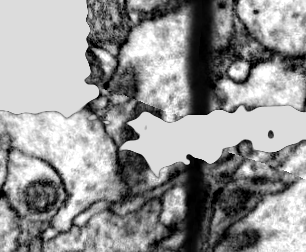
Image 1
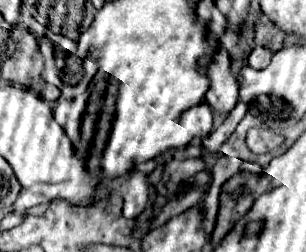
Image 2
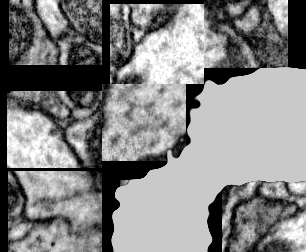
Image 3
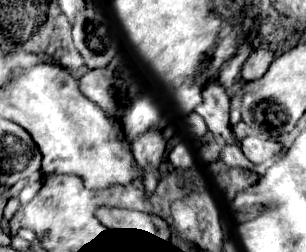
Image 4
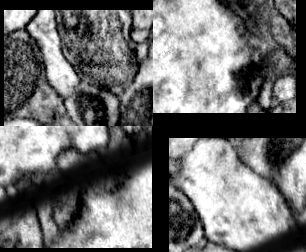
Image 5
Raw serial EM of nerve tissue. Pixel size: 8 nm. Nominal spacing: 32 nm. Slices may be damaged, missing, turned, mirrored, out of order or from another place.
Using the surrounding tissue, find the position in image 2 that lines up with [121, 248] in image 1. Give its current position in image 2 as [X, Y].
[84, 239]

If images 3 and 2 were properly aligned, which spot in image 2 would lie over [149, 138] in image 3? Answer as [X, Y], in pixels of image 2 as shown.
[167, 128]

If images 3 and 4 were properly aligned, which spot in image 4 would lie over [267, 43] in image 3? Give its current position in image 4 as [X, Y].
[262, 23]

